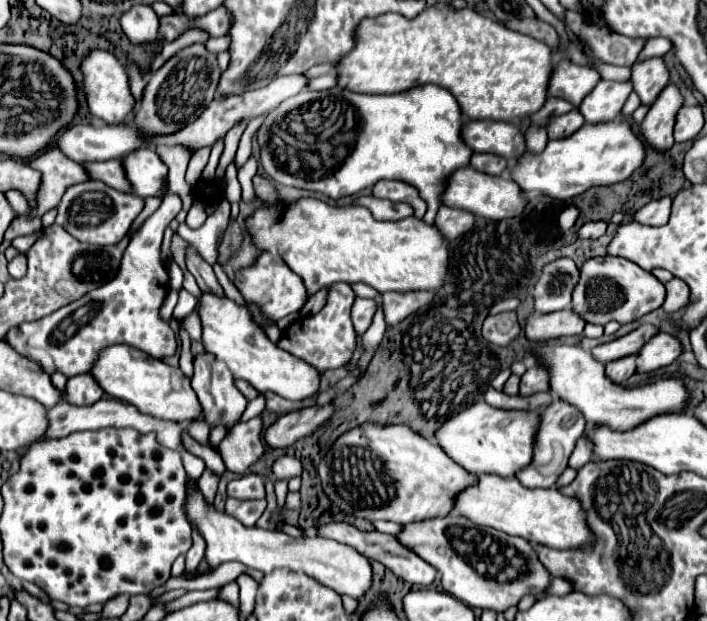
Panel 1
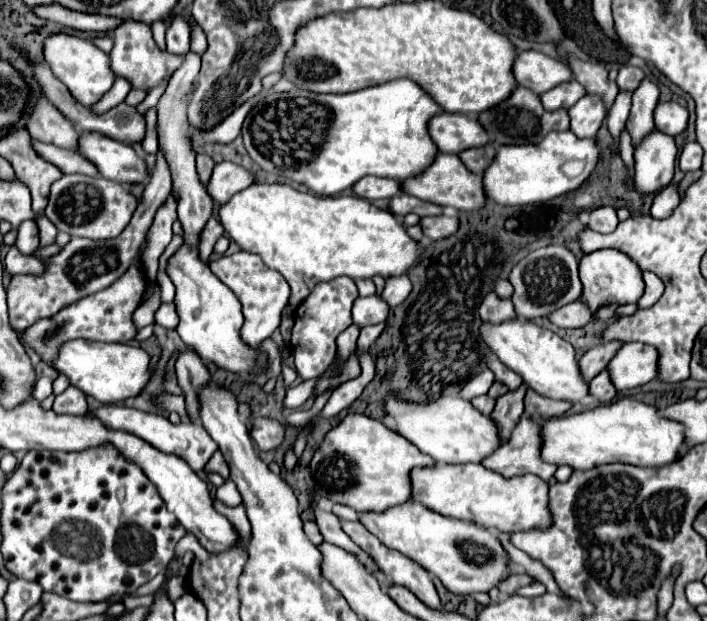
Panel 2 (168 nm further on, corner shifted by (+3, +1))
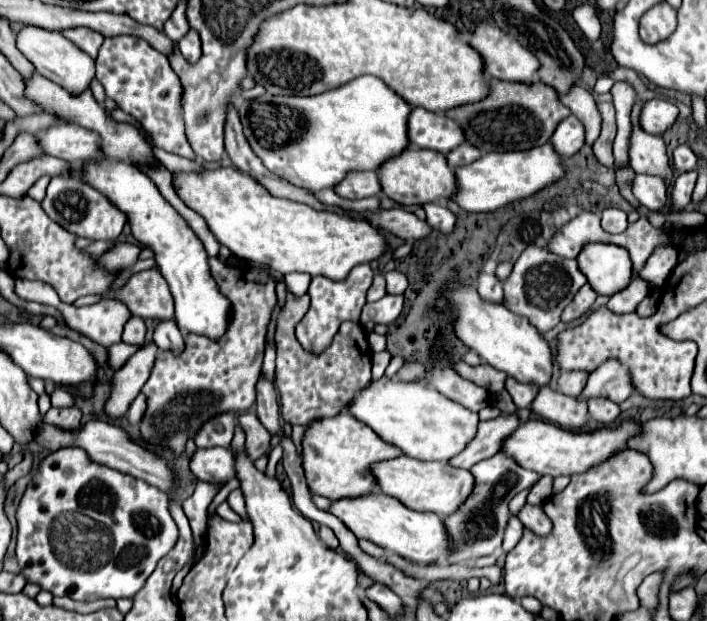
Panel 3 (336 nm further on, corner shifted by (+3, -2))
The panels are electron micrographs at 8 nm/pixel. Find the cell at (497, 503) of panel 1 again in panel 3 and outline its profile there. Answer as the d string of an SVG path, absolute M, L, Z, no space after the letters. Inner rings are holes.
M406 455L398 459L390 459L384 463L376 463L372 469L382 493L396 497L404 505L416 511L432 511L442 517L456 513L474 493L474 477L468 469L452 467L450 463L424 463L410 459Z

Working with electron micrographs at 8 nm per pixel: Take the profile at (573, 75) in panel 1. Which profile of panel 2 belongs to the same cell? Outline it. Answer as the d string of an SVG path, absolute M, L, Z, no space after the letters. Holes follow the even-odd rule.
M518 50L512 74L520 86L530 88L536 94L544 94L550 88L572 80L572 70L568 66L536 50Z

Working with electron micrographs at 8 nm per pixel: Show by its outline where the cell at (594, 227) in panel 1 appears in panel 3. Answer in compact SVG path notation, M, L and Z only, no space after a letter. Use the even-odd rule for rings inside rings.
M604 209L602 211L602 229L608 233L622 233L626 229L626 213L622 209Z

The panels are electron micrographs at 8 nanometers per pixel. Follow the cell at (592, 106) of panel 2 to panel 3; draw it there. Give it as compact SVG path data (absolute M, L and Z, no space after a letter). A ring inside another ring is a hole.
M568 115L554 131L552 139L554 147L564 155L564 157L572 157L576 151L580 151L584 147L586 141L586 131L584 125L576 119L576 115Z

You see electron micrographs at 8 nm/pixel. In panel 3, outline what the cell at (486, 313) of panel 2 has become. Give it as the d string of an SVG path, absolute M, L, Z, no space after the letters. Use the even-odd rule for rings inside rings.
M480 273L478 277L478 293L484 301L490 301L490 303L502 303L504 299L504 291L502 291L502 283L494 277L494 275L486 275L486 273Z

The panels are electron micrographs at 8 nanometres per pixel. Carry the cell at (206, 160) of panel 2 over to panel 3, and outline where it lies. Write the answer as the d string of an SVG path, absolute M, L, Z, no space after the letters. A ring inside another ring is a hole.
M118 35L106 39L96 57L96 79L102 83L106 95L114 99L120 109L140 121L140 125L152 135L154 143L168 153L176 153L186 159L196 159L190 143L184 139L184 121L180 113L182 85L180 77L172 71L168 57L160 55L154 47L148 47L144 39Z

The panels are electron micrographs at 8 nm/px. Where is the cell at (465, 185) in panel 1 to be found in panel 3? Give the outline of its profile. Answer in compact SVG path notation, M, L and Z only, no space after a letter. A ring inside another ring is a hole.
M408 147L396 159L390 159L390 163L384 163L384 165L386 167L378 171L380 185L384 187L384 193L390 199L398 201L400 205L422 205L422 203L448 201L452 199L452 195L456 195L456 173L454 169L450 169L444 153Z

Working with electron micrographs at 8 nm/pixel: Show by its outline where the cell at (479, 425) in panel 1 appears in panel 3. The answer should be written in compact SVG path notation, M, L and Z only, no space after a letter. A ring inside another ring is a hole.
M382 377L362 389L350 403L350 413L372 427L384 441L398 445L404 455L418 461L450 461L476 437L478 413L452 403L436 389Z

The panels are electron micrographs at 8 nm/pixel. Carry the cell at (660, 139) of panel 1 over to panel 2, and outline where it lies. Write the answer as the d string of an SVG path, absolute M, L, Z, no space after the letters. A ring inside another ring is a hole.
M654 130L634 150L636 160L636 190L640 194L652 194L670 184L674 176L676 144L672 136Z

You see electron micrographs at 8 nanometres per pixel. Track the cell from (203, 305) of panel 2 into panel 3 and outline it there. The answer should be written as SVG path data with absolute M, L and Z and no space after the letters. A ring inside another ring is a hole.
M104 159L98 163L88 163L86 175L74 173L72 177L84 179L92 187L108 195L112 203L128 215L134 237L156 253L154 261L158 265L158 271L168 281L170 293L174 297L174 319L178 327L184 329L186 333L204 335L208 339L220 339L220 335L224 335L228 329L230 301L224 295L220 295L216 281L210 275L208 255L202 241L194 235L194 231L186 225L186 221L172 209L172 205L160 195L160 191L148 179L148 175L144 175L132 163Z

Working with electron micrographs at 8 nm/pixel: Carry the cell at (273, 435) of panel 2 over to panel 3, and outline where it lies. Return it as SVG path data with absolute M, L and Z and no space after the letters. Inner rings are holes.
M244 413L238 417L238 423L246 431L246 451L252 461L266 455L270 451L272 435L266 431L266 427L260 423L260 419L254 413Z

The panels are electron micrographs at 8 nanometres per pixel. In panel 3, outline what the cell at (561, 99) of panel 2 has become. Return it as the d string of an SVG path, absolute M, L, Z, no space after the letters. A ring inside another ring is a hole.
M574 85L568 93L558 95L558 99L586 125L586 143L592 145L596 135L600 133L600 113L596 111L596 101L592 99L592 95L584 87Z

